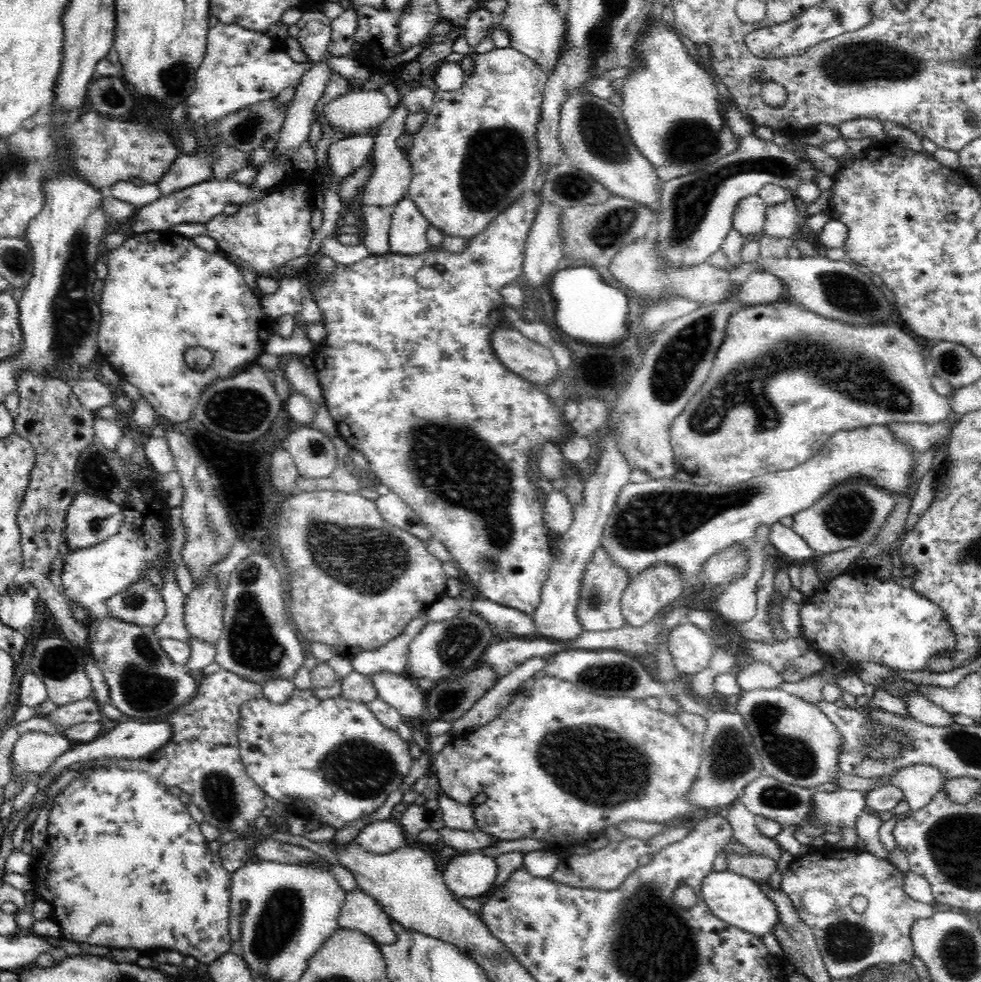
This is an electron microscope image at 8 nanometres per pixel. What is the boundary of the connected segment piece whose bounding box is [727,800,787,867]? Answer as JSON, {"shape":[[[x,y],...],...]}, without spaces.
{"shape":[[[736,800],[730,806],[727,816],[733,830],[733,838],[749,848],[751,854],[764,854],[784,866],[787,857],[774,839],[764,836],[756,825],[755,814],[742,801]]]}

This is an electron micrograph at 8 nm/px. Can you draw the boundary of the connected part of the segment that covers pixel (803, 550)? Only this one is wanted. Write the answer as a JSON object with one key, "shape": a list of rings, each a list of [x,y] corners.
{"shape":[[[780,522],[770,525],[769,534],[772,546],[779,550],[780,554],[788,556],[790,560],[804,561],[807,558],[818,558],[815,550],[812,550],[801,536]]]}

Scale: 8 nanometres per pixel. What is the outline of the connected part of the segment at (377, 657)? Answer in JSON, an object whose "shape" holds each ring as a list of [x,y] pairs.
{"shape":[[[426,611],[416,615],[416,618],[404,628],[400,636],[388,642],[385,646],[374,650],[360,652],[351,659],[356,672],[370,677],[376,672],[394,672],[407,674],[409,659],[408,652],[412,640],[423,630],[427,623]]]}

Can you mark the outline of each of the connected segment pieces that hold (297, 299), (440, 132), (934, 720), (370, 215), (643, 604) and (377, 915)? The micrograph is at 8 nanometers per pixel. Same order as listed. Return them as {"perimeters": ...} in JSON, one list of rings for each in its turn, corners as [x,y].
{"perimeters":[[[[282,278],[278,290],[272,294],[263,295],[261,305],[270,319],[282,315],[297,315],[302,310],[302,281],[303,278]]],[[[510,46],[474,53],[473,61],[474,69],[458,90],[435,92],[432,108],[406,148],[407,160],[412,165],[407,197],[418,206],[429,225],[468,240],[486,230],[498,214],[532,191],[541,169],[537,130],[548,80],[531,58]]],[[[912,691],[901,698],[906,703],[909,715],[924,724],[943,727],[956,723],[952,714],[946,712],[940,705],[927,700],[923,694]]],[[[374,206],[364,207],[364,225],[362,229],[366,232],[362,243],[371,251],[372,255],[390,253],[390,227],[395,214],[396,206]]],[[[665,562],[650,566],[648,570],[640,572],[638,577],[629,582],[621,598],[621,611],[626,623],[629,627],[644,627],[660,609],[668,607],[670,604],[674,605],[674,602],[679,599],[682,589],[681,572]]],[[[359,887],[346,895],[337,921],[344,930],[359,930],[379,944],[396,942],[396,931],[392,928],[390,915]]]]}

